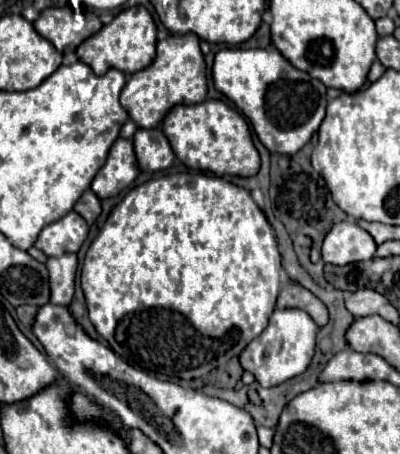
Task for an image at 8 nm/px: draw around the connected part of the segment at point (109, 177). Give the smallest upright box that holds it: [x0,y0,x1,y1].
[91,138,139,198]

